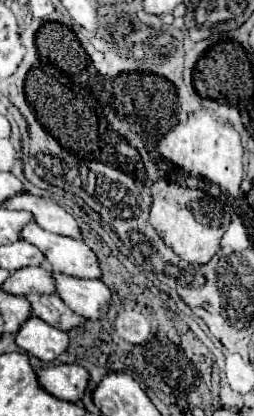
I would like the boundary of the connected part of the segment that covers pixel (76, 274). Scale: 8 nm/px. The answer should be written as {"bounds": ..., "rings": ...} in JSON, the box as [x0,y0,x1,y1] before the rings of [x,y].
{"bounds":[23,224,101,278],"rings":[[[37,224],[23,228],[23,240],[35,244],[57,274],[73,278],[101,278],[101,268],[95,252],[75,238],[53,234]]]}

